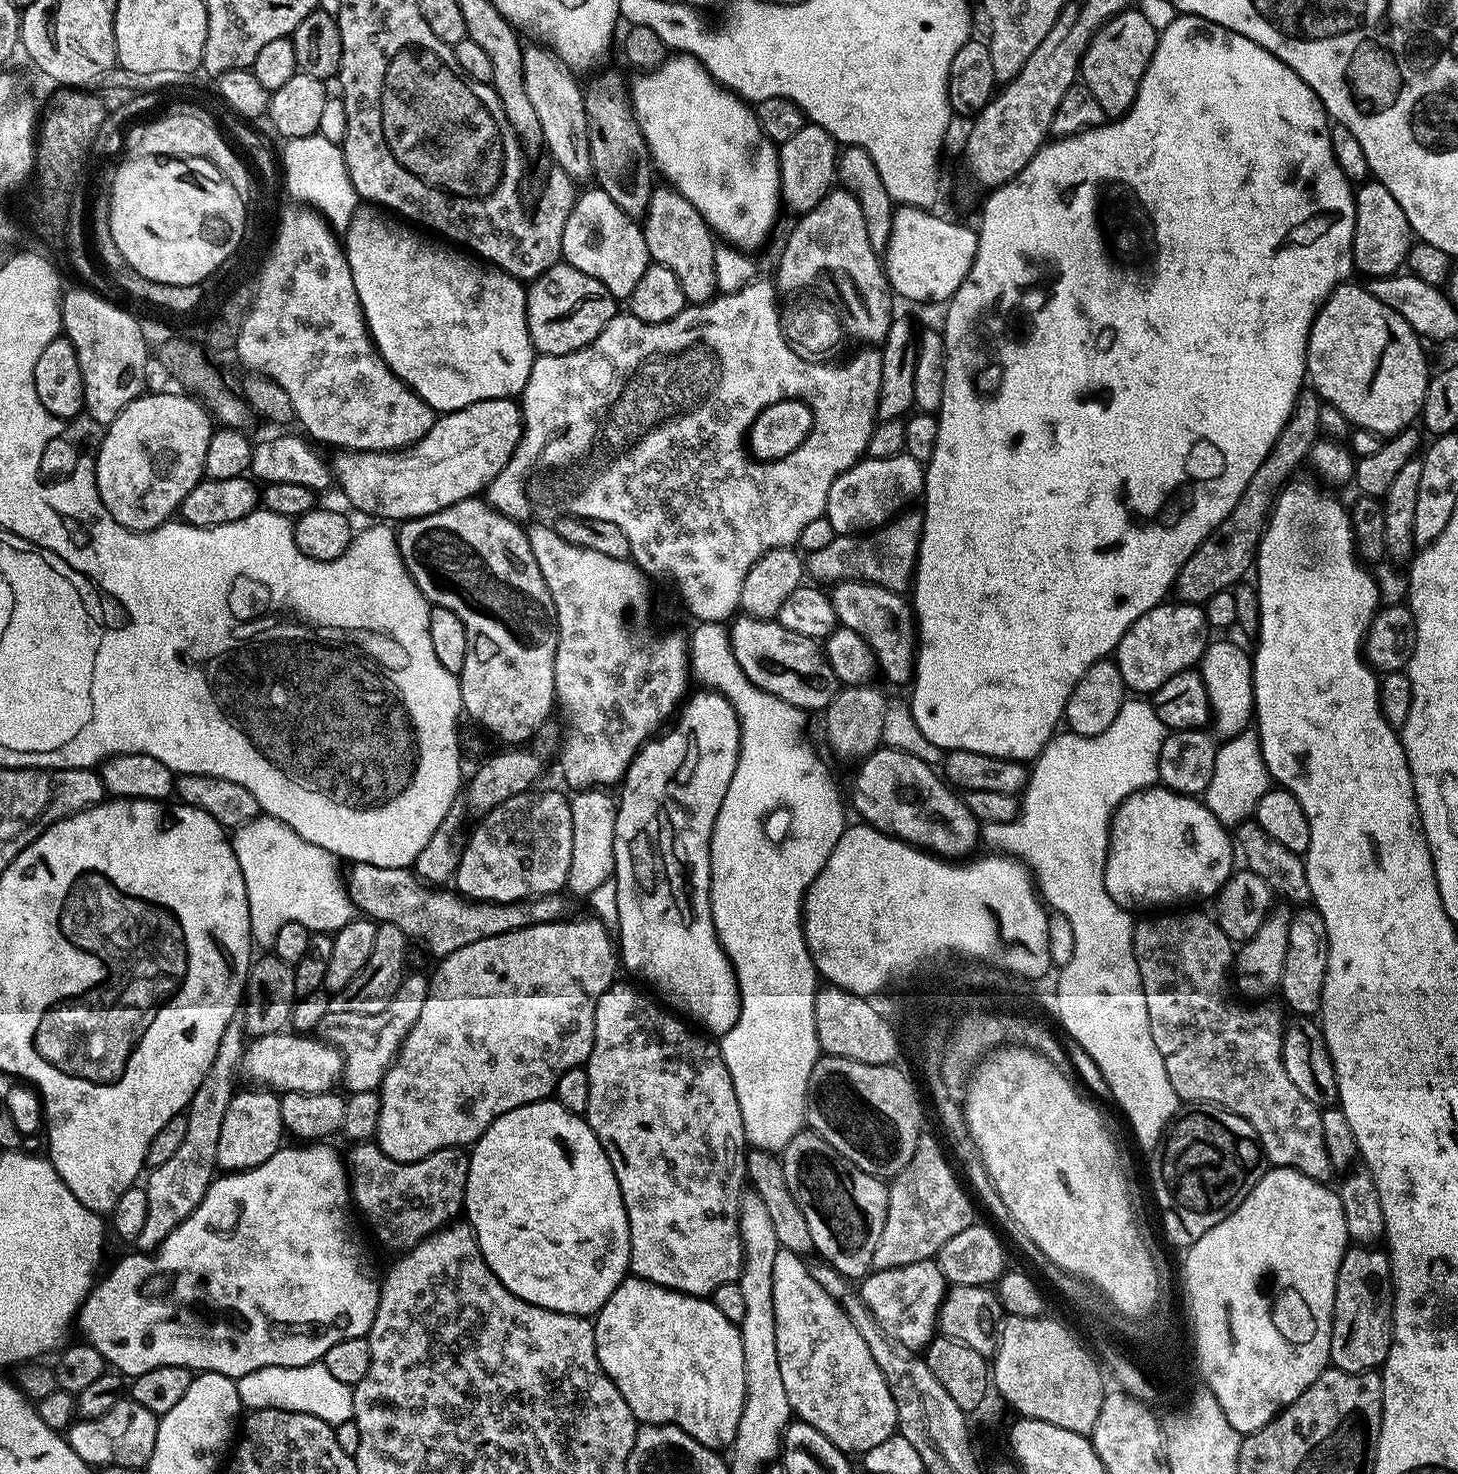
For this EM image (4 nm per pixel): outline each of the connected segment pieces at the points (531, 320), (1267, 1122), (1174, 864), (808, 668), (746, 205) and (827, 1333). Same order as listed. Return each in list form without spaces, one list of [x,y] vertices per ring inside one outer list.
[[[558,262],[553,268],[547,268],[538,279],[527,285],[526,295],[528,297],[528,333],[532,339],[532,347],[537,353],[545,356],[561,356],[570,354],[574,350],[584,348],[610,322],[610,318],[617,315],[617,297],[611,296],[594,278],[582,274],[580,270],[574,270],[574,266]]]
[[[1184,916],[1181,920],[1144,920],[1135,925],[1132,941],[1136,951],[1136,961],[1140,971],[1140,984],[1146,994],[1146,1014],[1150,1018],[1150,1034],[1154,1038],[1154,1046],[1158,1046],[1158,1054],[1162,1054],[1166,1074],[1170,1078],[1170,1086],[1174,1086],[1176,1097],[1185,1105],[1187,1104],[1209,1104],[1212,1108],[1221,1108],[1240,1120],[1245,1120],[1252,1127],[1251,1135],[1258,1141],[1263,1155],[1269,1165],[1278,1168],[1293,1168],[1296,1172],[1309,1176],[1312,1180],[1321,1182],[1331,1181],[1334,1176],[1332,1160],[1328,1157],[1328,1137],[1324,1134],[1324,1122],[1321,1109],[1316,1108],[1294,1086],[1290,1074],[1286,1072],[1284,1065],[1284,1037],[1286,1035],[1286,1020],[1283,1020],[1272,1008],[1267,1008],[1267,1003],[1260,1002],[1257,1008],[1247,1008],[1244,1004],[1235,1004],[1228,1000],[1228,980],[1230,984],[1230,973],[1234,968],[1234,944],[1228,939],[1227,934],[1221,930],[1219,923],[1208,916]]]
[[[1153,786],[1144,789],[1142,792],[1136,792],[1133,796],[1127,796],[1112,814],[1112,827],[1108,834],[1108,857],[1106,858],[1106,866],[1104,867],[1104,881],[1106,882],[1106,890],[1110,894],[1110,898],[1114,898],[1114,902],[1118,902],[1120,907],[1129,910],[1137,910],[1136,908],[1156,908],[1159,904],[1176,904],[1179,900],[1184,900],[1188,895],[1192,896],[1212,896],[1215,897],[1220,889],[1224,887],[1228,877],[1234,871],[1232,865],[1232,848],[1234,852],[1234,840],[1227,836],[1225,825],[1221,824],[1208,808],[1207,803],[1201,802],[1199,799],[1193,798],[1191,795],[1177,795],[1170,789],[1163,786]]]
[[[740,614],[731,621],[730,643],[734,658],[739,662],[741,670],[752,684],[771,696],[777,696],[784,703],[792,705],[793,709],[805,708],[808,712],[823,713],[836,701],[842,687],[835,670],[828,664],[828,657],[823,651],[815,648],[811,639],[796,635],[795,632],[787,632],[782,625],[772,620],[758,620],[749,614]]]
[[[676,54],[667,62],[660,64],[656,68],[654,74],[644,74],[639,78],[640,84],[632,84],[630,88],[630,99],[632,101],[632,110],[636,114],[636,121],[644,135],[644,141],[648,147],[648,154],[651,163],[665,176],[667,183],[671,185],[675,192],[682,198],[686,198],[686,202],[690,202],[694,206],[694,210],[698,212],[708,223],[709,229],[717,237],[720,236],[721,241],[727,242],[729,245],[735,246],[740,250],[749,250],[748,248],[756,248],[768,235],[772,232],[772,227],[776,224],[776,215],[780,212],[780,204],[782,208],[782,169],[780,167],[780,158],[778,155],[777,145],[773,144],[767,136],[764,135],[763,128],[760,127],[760,121],[757,113],[752,112],[747,103],[737,93],[727,90],[716,83],[713,76],[704,69],[703,64],[693,56],[685,56],[683,54]]]
[[[783,1250],[777,1251],[774,1260],[774,1322],[782,1386],[786,1386],[789,1406],[803,1423],[817,1428],[841,1452],[863,1454],[886,1442],[897,1431],[896,1403],[884,1372],[866,1346],[864,1332],[854,1326],[840,1301],[814,1282],[809,1265],[804,1263],[801,1257]]]

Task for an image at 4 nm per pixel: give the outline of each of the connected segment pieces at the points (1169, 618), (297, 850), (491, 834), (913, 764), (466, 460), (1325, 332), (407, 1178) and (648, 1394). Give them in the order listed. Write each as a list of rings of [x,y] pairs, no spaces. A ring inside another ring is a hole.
[[[1161,602],[1132,623],[1120,639],[1114,653],[1114,663],[1120,668],[1125,685],[1136,694],[1152,694],[1172,676],[1187,672],[1201,663],[1210,643],[1210,629],[1199,605],[1182,602]]]
[[[267,814],[235,829],[230,839],[246,882],[252,939],[259,947],[261,944],[264,950],[272,950],[278,930],[287,923],[301,923],[316,934],[327,928],[347,928],[353,923],[357,910],[348,896],[342,872],[340,876],[341,865],[322,846],[306,842],[286,822]]]
[[[528,792],[515,796],[492,808],[481,820],[478,828],[469,835],[467,844],[462,850],[466,860],[463,870],[459,869],[454,876],[455,891],[472,902],[483,902],[485,905],[514,904],[528,902],[533,898],[548,898],[551,892],[563,889],[568,882],[572,853],[576,847],[572,843],[572,812],[569,797],[560,792],[546,792],[535,798]]]
[[[881,746],[867,753],[859,764],[856,785],[852,788],[852,804],[872,827],[890,832],[908,844],[931,849],[941,858],[964,858],[971,853],[968,851],[976,844],[978,821],[938,772],[936,777],[928,760]]]
[[[515,399],[483,400],[481,404],[471,404],[458,412],[441,415],[418,443],[407,450],[395,452],[354,452],[344,450],[339,453],[334,464],[334,480],[344,491],[344,496],[360,512],[377,516],[377,521],[420,520],[429,518],[445,509],[461,504],[464,500],[479,497],[489,484],[510,462],[514,450],[520,445],[522,413]]]
[[[1345,282],[1337,284],[1332,289],[1329,297],[1324,302],[1323,308],[1316,314],[1316,320],[1312,324],[1312,333],[1308,339],[1308,371],[1310,384],[1318,393],[1321,401],[1325,405],[1333,404],[1350,423],[1354,424],[1357,429],[1362,431],[1370,430],[1374,434],[1378,434],[1381,438],[1396,438],[1396,435],[1403,430],[1407,424],[1417,423],[1418,417],[1421,415],[1424,399],[1427,397],[1427,390],[1430,383],[1430,375],[1428,376],[1428,360],[1424,357],[1424,348],[1421,337],[1417,335],[1410,323],[1406,322],[1404,317],[1400,316],[1395,309],[1391,308],[1386,302],[1380,301],[1367,287],[1359,288],[1355,282]]]
[[[358,1144],[350,1160],[350,1186],[355,1203],[372,1223],[376,1236],[392,1248],[407,1250],[453,1223],[464,1207],[463,1185],[440,1186],[441,1162],[432,1161],[428,1168],[400,1168],[384,1155],[382,1149],[364,1149]]]
[[[629,1275],[611,1297],[600,1309],[595,1323],[596,1353],[598,1362],[602,1366],[605,1376],[616,1388],[625,1406],[632,1412],[632,1417],[641,1425],[644,1424],[672,1424],[676,1423],[684,1431],[683,1435],[689,1440],[697,1440],[703,1448],[713,1450],[731,1449],[738,1434],[740,1419],[744,1413],[744,1403],[748,1397],[746,1384],[746,1354],[742,1350],[742,1338],[737,1325],[731,1324],[722,1314],[711,1299],[698,1296],[687,1297],[681,1292],[669,1292],[666,1288],[658,1288],[655,1284],[649,1284],[647,1280],[641,1280],[639,1276]]]

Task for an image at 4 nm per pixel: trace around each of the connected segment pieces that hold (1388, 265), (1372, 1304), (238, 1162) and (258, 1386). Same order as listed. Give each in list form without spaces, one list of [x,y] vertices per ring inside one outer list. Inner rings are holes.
[[[1372,178],[1359,185],[1354,192],[1356,198],[1356,233],[1352,235],[1352,254],[1355,260],[1355,271],[1365,272],[1368,278],[1391,277],[1397,275],[1405,267],[1408,252],[1414,243],[1414,233],[1406,214],[1402,214],[1402,206],[1394,199],[1394,194],[1386,190],[1380,181]]]
[[[1364,1278],[1357,1292],[1339,1305],[1332,1326],[1332,1359],[1343,1372],[1368,1374],[1371,1368],[1379,1369],[1392,1348],[1392,1306],[1394,1292],[1383,1279]]]
[[[260,1090],[257,1096],[248,1092],[237,1091],[234,1096],[238,1106],[226,1110],[226,1118],[222,1122],[222,1130],[218,1138],[218,1154],[216,1163],[224,1170],[247,1170],[256,1168],[262,1162],[269,1160],[281,1147],[286,1128],[280,1124],[280,1104],[271,1091]],[[239,1104],[242,1108],[239,1108]]]
[[[322,1362],[297,1368],[259,1368],[257,1372],[239,1377],[236,1389],[241,1405],[248,1410],[277,1408],[281,1414],[313,1416],[333,1426],[353,1419],[353,1389],[338,1382]]]

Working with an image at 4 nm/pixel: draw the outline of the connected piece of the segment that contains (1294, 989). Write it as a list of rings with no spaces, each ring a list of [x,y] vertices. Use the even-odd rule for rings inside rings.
[[[1304,906],[1293,915],[1288,927],[1288,949],[1286,966],[1282,970],[1279,991],[1284,992],[1284,1000],[1296,1011],[1300,1018],[1312,1018],[1320,1011],[1324,979],[1328,973],[1328,935],[1326,922],[1315,907]]]

